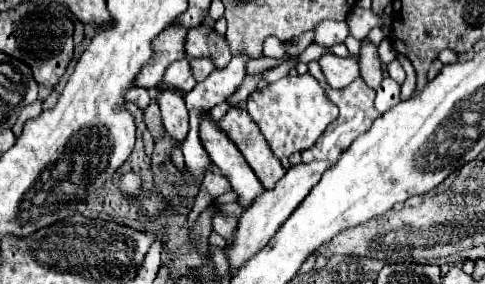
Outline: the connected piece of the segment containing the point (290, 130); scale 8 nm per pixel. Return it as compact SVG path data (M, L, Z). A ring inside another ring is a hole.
M310 74L284 76L282 80L268 84L264 90L254 90L246 100L246 110L262 130L278 160L312 148L326 126L338 118L336 104L332 104L324 88Z

